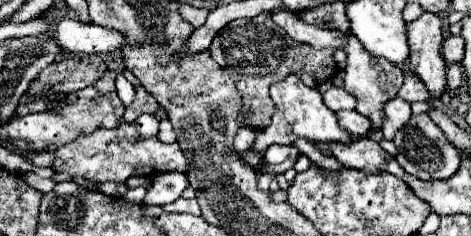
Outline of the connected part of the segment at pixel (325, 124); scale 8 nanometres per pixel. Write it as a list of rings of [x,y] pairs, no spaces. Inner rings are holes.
[[[295,74],[287,76],[283,82],[277,82],[271,86],[271,98],[275,102],[275,114],[273,114],[273,122],[269,128],[265,128],[263,132],[257,132],[257,140],[253,144],[251,150],[267,150],[271,144],[293,144],[299,138],[305,138],[309,142],[315,144],[323,144],[323,142],[341,142],[341,144],[349,144],[351,138],[347,136],[347,132],[343,132],[339,128],[337,116],[323,104],[321,92],[315,88],[305,86]]]

